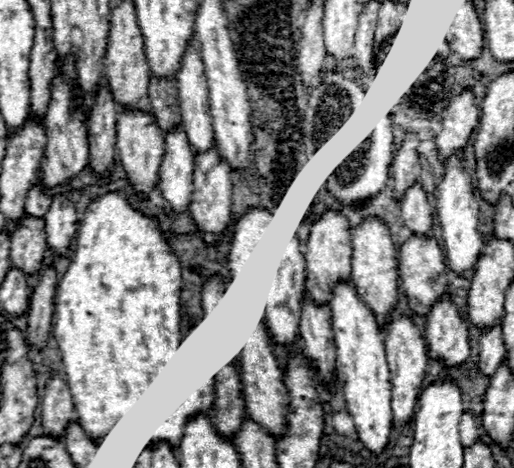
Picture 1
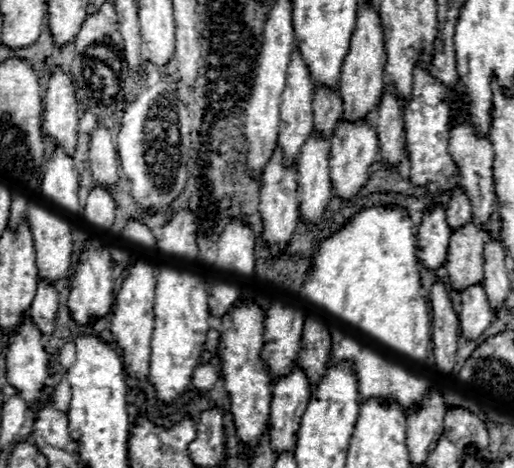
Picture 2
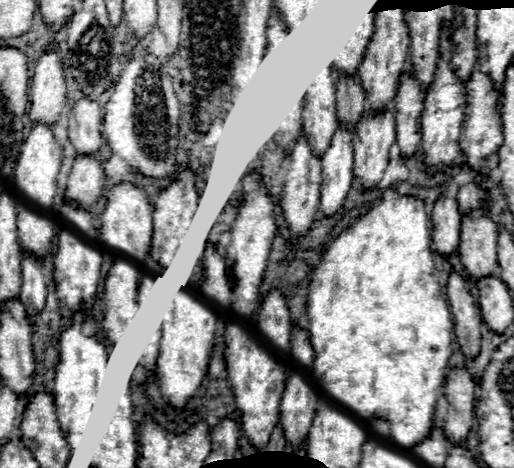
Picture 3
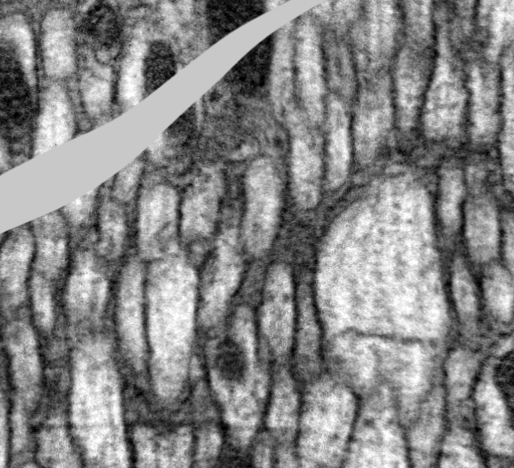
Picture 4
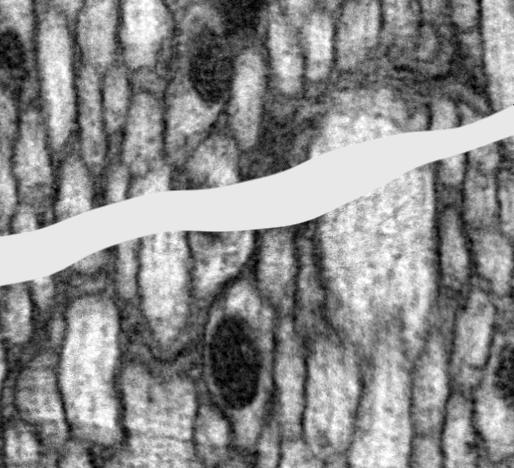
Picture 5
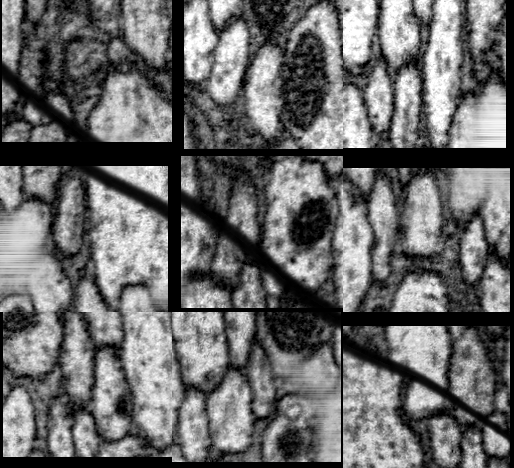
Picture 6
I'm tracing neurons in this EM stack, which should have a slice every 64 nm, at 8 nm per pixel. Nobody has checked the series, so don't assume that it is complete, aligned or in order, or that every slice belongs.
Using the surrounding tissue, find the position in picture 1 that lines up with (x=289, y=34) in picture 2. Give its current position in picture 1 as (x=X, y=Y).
(x=201, y=9)

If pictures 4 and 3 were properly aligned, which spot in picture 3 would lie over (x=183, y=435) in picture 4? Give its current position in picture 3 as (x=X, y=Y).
(x=199, y=423)

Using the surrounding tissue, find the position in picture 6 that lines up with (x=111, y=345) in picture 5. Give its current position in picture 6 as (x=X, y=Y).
(x=395, y=351)

